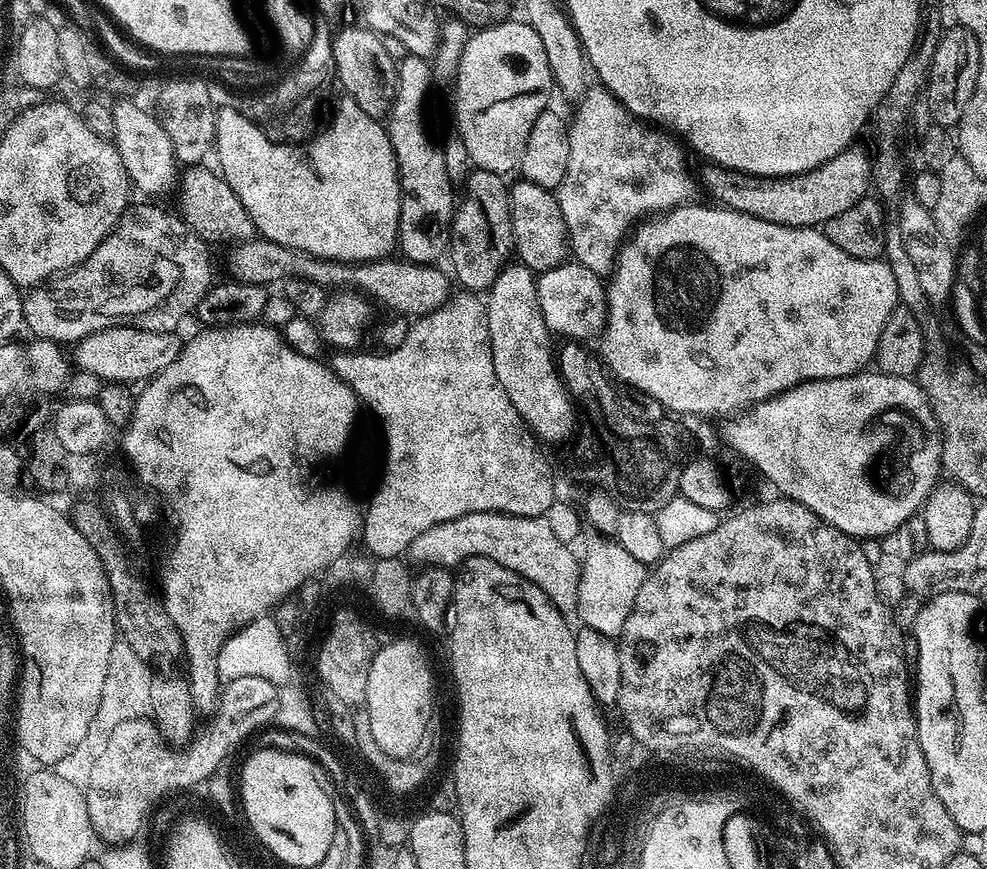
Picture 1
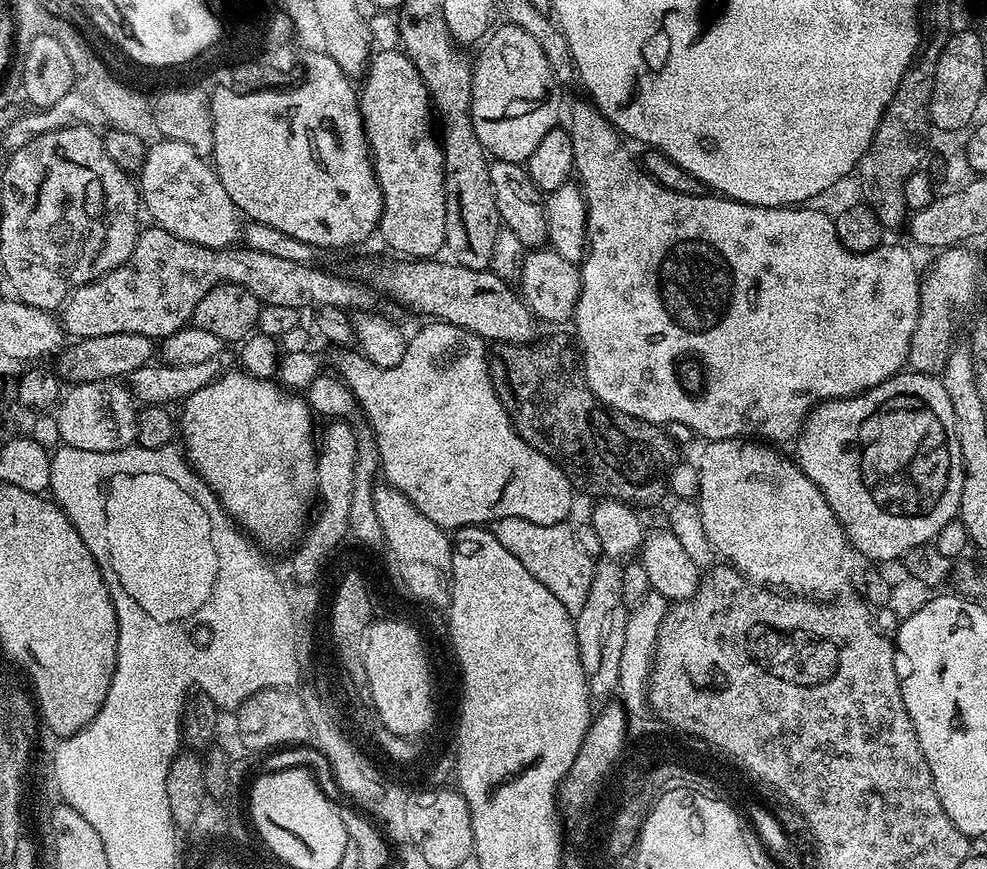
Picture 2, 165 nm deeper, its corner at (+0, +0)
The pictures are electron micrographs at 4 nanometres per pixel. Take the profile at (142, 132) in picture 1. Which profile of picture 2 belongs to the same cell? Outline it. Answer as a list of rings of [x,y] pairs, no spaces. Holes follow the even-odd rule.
[[[186,142],[169,144],[159,143],[150,148],[144,159],[142,170],[138,173],[138,196],[146,212],[153,216],[159,227],[170,234],[182,238],[191,244],[207,248],[231,248],[242,236],[242,213],[234,206],[230,194],[226,194],[226,186],[216,176],[215,167],[205,157],[194,154]]]

